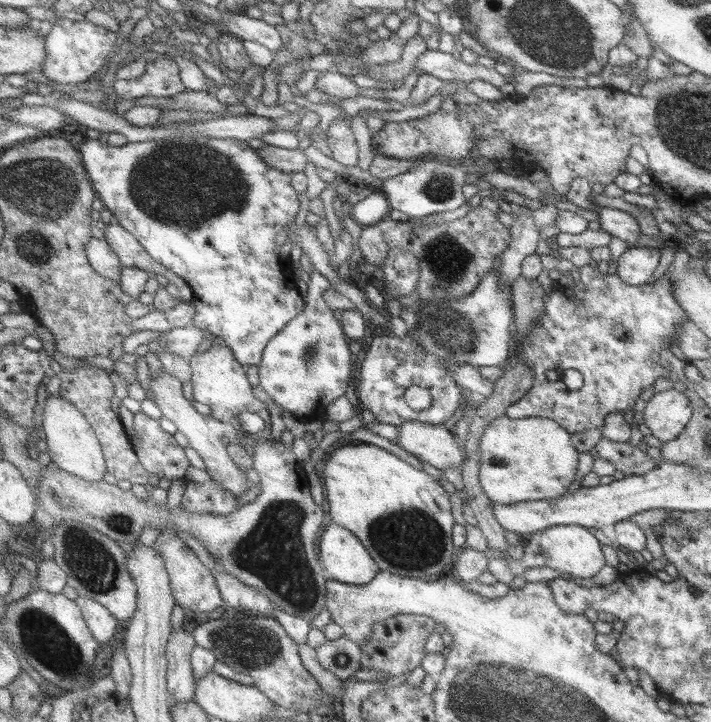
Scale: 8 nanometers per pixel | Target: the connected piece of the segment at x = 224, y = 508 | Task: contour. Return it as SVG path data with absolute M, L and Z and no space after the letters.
M185 478L187 483L185 494L183 496L183 502L181 507L186 512L192 512L192 514L214 514L214 516L230 516L240 510L238 504L238 496L232 494L224 488L220 483L216 483L214 480L210 482L202 483L190 483L188 478Z

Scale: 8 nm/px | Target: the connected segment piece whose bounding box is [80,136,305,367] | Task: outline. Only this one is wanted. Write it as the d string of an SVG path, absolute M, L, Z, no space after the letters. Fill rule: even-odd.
M181 136L154 142L132 142L122 147L112 146L109 143L102 144L99 139L87 139L80 149L86 168L89 170L89 178L94 182L98 197L103 201L104 206L117 216L118 222L125 226L131 234L134 234L158 262L185 278L186 282L194 289L196 316L194 316L193 324L202 330L209 330L215 338L223 338L234 349L237 359L241 363L248 367L259 366L263 361L269 341L305 309L304 300L302 300L300 292L296 290L296 284L286 280L288 278L286 266L278 266L278 272L274 272L268 266L268 274L266 274L266 264L288 264L288 260L290 260L292 244L290 244L288 228L293 224L294 216L298 212L298 200L296 200L294 188L290 186L291 176L288 176L288 172L270 168L259 150L252 148L248 141L235 138L222 140L221 138Z

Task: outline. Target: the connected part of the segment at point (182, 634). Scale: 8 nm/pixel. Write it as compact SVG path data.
M184 625L174 629L174 636L169 642L169 686L173 692L176 703L188 702L195 698L198 690L198 680L195 675L195 668L193 667L193 652L197 648L197 638L195 633L190 633Z

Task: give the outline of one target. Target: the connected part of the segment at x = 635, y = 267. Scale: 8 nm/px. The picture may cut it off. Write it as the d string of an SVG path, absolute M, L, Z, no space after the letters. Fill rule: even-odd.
M653 247L628 248L618 258L616 274L630 286L646 284L660 260L660 249Z

